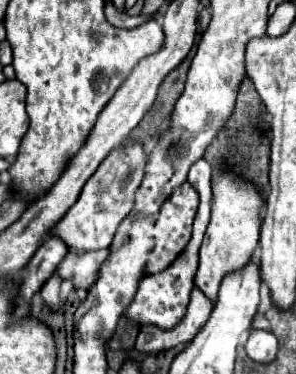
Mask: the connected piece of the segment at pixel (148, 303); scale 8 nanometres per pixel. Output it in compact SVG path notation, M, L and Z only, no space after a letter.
M199 159L197 163L193 163L191 169L189 169L187 181L199 191L199 197L201 197L201 207L197 211L195 225L193 225L193 237L191 237L189 245L185 247L185 251L173 261L173 265L169 269L155 273L155 275L147 275L147 277L141 279L137 295L133 297L133 303L123 313L131 325L139 325L139 327L153 325L153 327L159 327L159 329L173 329L181 321L181 317L185 317L189 297L191 297L191 291L195 287L199 247L201 247L205 229L209 225L209 217L211 217L211 167L209 167L209 163L205 159Z

